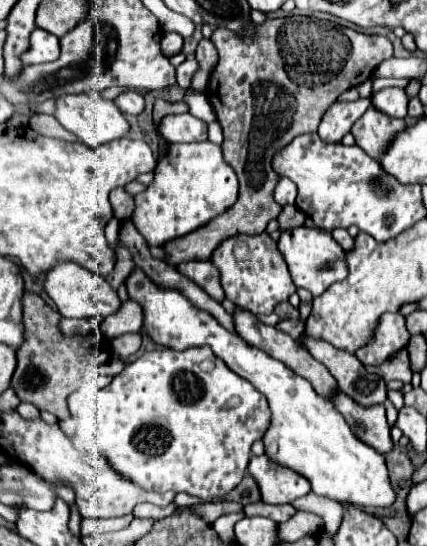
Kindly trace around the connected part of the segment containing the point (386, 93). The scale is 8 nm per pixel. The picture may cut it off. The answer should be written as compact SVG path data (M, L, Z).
M387 87L387 89L381 89L373 95L371 99L373 107L377 107L379 111L391 115L391 117L405 117L407 115L407 103L409 103L409 97L405 95L405 89L399 89L399 87Z

